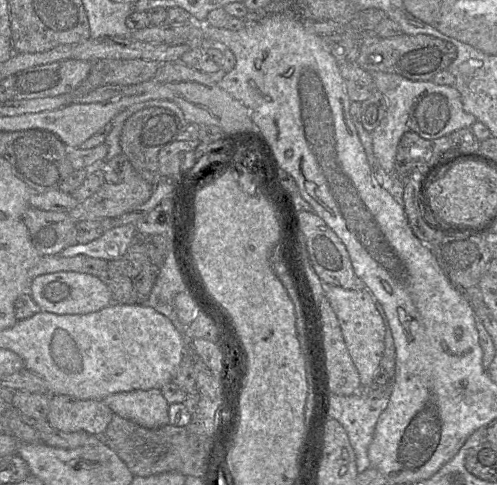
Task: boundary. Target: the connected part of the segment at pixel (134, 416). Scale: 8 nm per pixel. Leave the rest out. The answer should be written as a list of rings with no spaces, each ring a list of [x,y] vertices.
[[[160,389],[114,393],[101,401],[114,414],[148,429],[160,428],[169,423],[169,403]]]

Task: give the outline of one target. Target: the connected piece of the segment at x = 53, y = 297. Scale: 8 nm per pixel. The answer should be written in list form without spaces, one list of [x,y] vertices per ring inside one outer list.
[[[76,271],[40,275],[30,282],[28,292],[42,311],[55,314],[88,314],[113,303],[111,292],[101,278]]]

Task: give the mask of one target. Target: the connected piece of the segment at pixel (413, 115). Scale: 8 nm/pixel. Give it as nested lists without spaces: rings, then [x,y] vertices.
[[[379,71],[370,74],[377,91],[382,93],[387,101],[386,114],[371,133],[373,153],[382,175],[390,176],[394,173],[397,146],[405,133],[413,132],[425,140],[433,140],[462,128],[470,128],[477,121],[463,109],[460,94],[454,86],[437,85],[432,81],[412,81]]]

